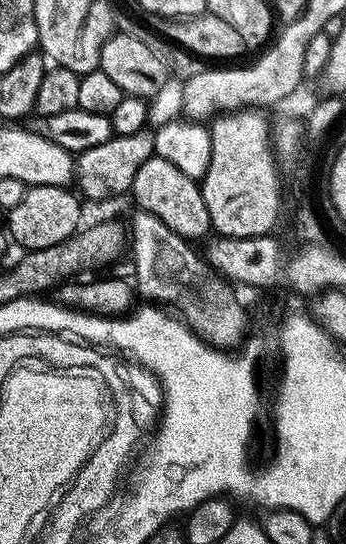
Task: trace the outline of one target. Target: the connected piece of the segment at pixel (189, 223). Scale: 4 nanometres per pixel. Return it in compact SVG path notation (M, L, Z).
M155 155L147 159L143 167L139 167L131 190L132 197L137 209L155 215L155 219L160 219L167 227L171 227L171 231L175 231L175 235L185 238L188 242L197 243L200 237L210 236L207 203L203 203L200 184L188 178L167 159Z

